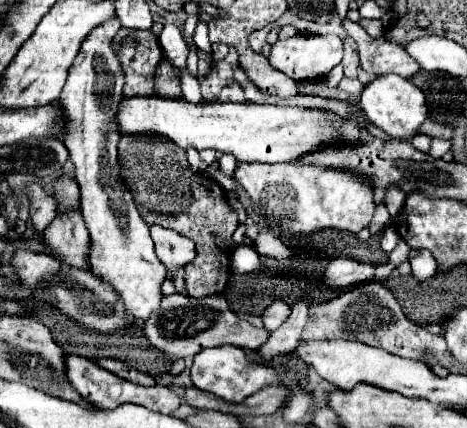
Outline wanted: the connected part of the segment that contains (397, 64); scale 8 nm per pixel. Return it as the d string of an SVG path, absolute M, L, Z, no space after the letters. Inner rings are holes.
M349 19L343 21L345 31L357 41L359 57L361 57L361 69L367 73L383 75L383 73L397 73L405 79L415 75L419 71L419 65L415 59L409 59L405 49L399 43L387 41L387 39L371 39L365 29L359 23L353 23Z

